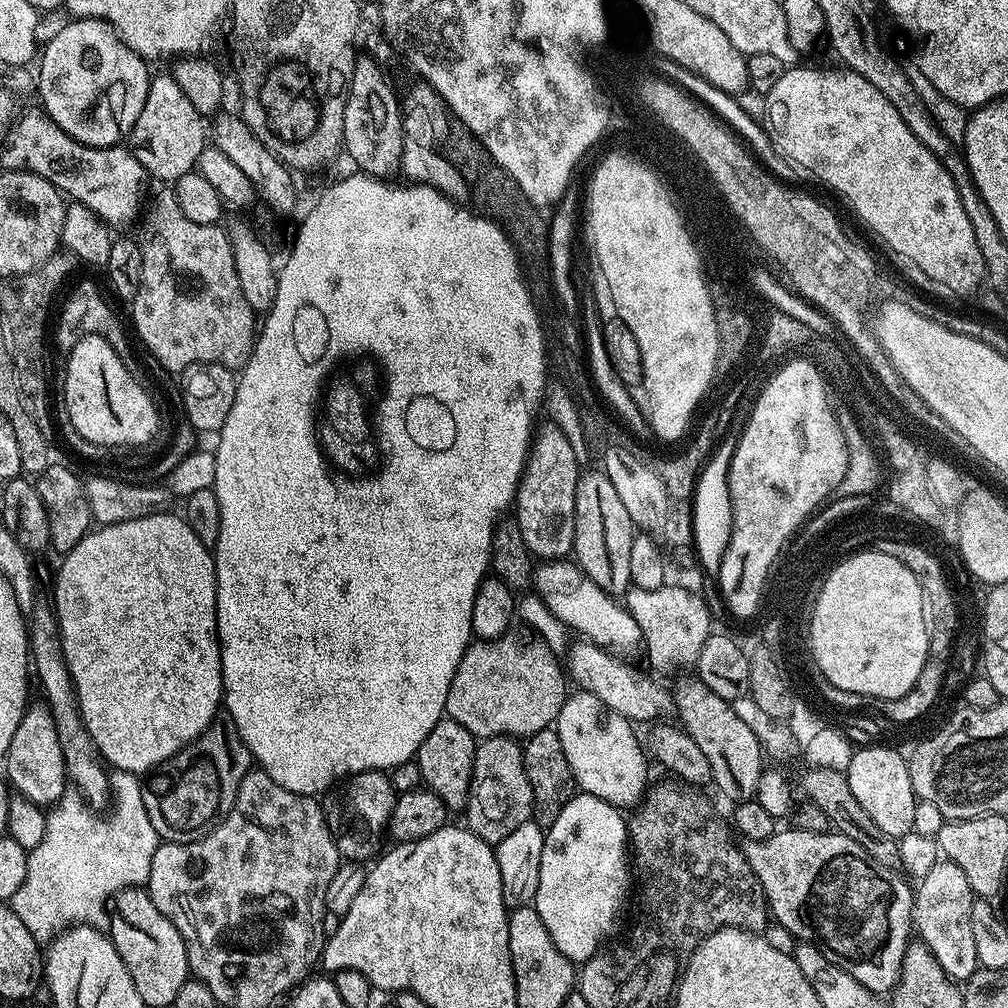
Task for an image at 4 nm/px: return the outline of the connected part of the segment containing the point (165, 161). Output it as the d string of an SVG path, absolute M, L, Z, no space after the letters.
M171 74L153 75L142 114L138 114L136 125L132 127L131 140L132 154L149 177L156 179L157 176L160 180L174 182L199 165L200 155L206 146L206 120L198 110L194 110L194 102L182 94L182 89L178 82L174 82Z

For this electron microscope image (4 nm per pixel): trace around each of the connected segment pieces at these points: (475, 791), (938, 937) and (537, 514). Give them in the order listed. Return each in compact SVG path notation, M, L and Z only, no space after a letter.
M490 736L476 746L468 802L462 809L466 826L478 838L493 846L532 820L532 791L524 769L524 750L519 739Z
M940 858L930 872L918 880L912 897L912 926L915 935L924 941L938 958L938 966L946 970L950 979L967 982L976 973L978 950L974 950L974 933L970 930L970 910L974 894L966 874L954 862Z
M549 422L542 424L540 437L531 441L524 462L524 472L516 485L514 517L521 528L529 553L536 558L541 556L539 559L547 562L563 560L572 552L576 484L580 481L582 468L562 430Z

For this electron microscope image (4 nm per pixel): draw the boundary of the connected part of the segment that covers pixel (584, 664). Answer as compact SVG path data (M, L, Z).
M584 638L577 639L577 644L569 643L568 664L566 660L566 672L571 683L581 692L594 694L607 708L622 714L627 720L639 722L639 720L659 721L667 712L674 708L674 696L660 684L642 676L638 671L630 668L629 663L612 654L605 648L589 642Z

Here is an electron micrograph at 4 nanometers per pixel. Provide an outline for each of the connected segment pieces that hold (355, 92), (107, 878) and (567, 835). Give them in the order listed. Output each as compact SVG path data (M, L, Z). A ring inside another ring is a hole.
M361 55L352 67L352 78L344 101L344 146L343 151L357 164L361 173L373 178L392 178L401 171L406 137L404 118L400 114L397 93L392 93L384 72L371 60Z
M113 771L108 778L112 800L104 814L80 804L71 794L61 796L47 811L42 841L29 851L26 878L10 901L36 944L51 945L71 924L103 921L108 906L100 904L100 896L88 900L88 892L92 892L88 884L96 884L96 892L116 888L116 876L124 876L116 868L124 868L132 860L146 860L148 848L157 849L160 837L146 810L139 780L133 772ZM87 912L96 912L96 916L86 918Z
M588 792L573 794L570 802L562 806L562 814L554 818L554 822L544 833L538 870L538 894L534 907L554 946L562 950L567 960L587 962L595 952L601 951L603 944L600 943L611 934L612 927L620 916L620 907L629 899L630 894L622 894L620 842L630 842L625 813L610 802L602 802L602 798L594 798Z

